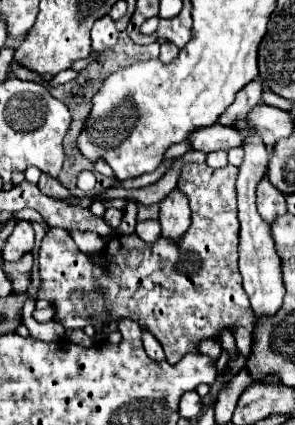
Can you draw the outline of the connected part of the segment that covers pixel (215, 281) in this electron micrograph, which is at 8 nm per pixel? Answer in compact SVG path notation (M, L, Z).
M184 163L178 189L188 197L192 209L192 225L178 243L160 237L152 244L132 235L116 235L106 251L106 269L98 269L70 239L66 229L52 227L40 247L40 277L42 285L38 299L46 299L56 307L56 321L66 329L78 329L86 325L106 325L122 317L130 317L140 325L146 325L154 337L162 343L166 361L178 363L186 353L198 351L198 343L204 339L218 337L222 329L230 329L236 337L236 347L240 355L250 355L252 331L256 325L254 311L242 289L242 277L238 273L238 209L236 209L236 177L238 167L228 165L224 169L212 169L206 163Z

